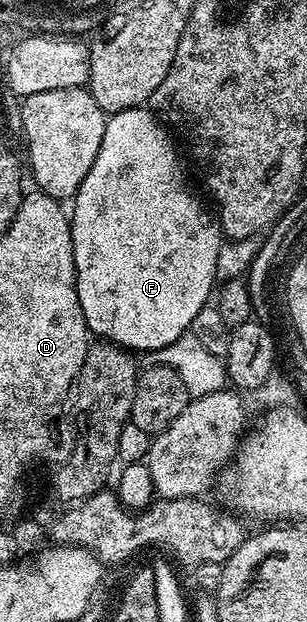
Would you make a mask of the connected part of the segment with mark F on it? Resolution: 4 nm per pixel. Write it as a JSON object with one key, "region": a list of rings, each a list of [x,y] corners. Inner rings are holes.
{"region":[[[142,106],[114,112],[105,121],[105,133],[99,154],[76,196],[71,201],[71,227],[73,229],[73,261],[77,271],[77,293],[79,306],[83,310],[83,318],[87,322],[90,333],[102,341],[118,344],[120,348],[142,354],[149,351],[159,351],[161,347],[175,342],[180,336],[189,332],[191,322],[205,304],[210,303],[215,292],[215,258],[219,258],[219,250],[223,243],[223,233],[220,223],[201,205],[201,200],[189,189],[189,180],[181,173],[181,160],[164,132],[162,121],[148,107]]]}

